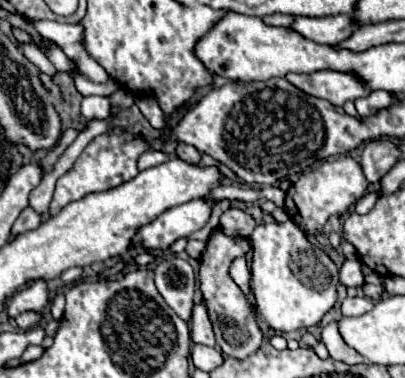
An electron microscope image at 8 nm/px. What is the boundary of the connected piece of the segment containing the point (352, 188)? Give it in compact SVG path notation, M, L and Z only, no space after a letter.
M340 156L340 158L324 162L320 168L308 174L302 174L298 182L294 182L290 190L286 192L284 208L288 216L308 236L316 236L322 232L322 226L326 224L330 216L342 216L344 212L348 212L348 208L356 204L356 200L360 200L366 194L366 190L368 190L368 184L366 184L366 176L362 172L360 162L354 160L352 156Z

